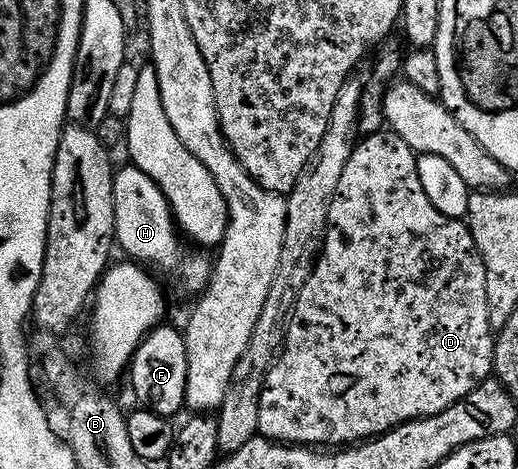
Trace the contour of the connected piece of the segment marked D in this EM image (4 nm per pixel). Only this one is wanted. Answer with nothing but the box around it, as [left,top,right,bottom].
[257,131,495,447]

